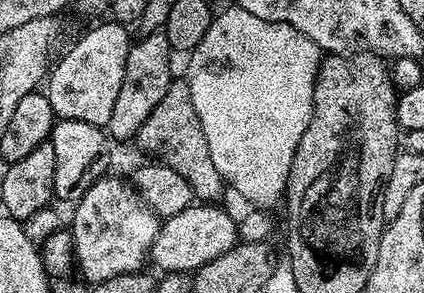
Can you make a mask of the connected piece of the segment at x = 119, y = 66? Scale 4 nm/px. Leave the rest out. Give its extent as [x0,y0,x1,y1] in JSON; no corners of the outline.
[46,19,130,126]

